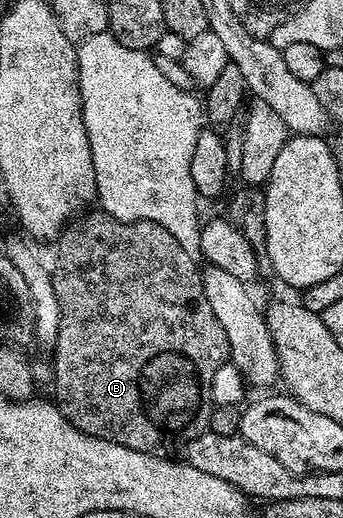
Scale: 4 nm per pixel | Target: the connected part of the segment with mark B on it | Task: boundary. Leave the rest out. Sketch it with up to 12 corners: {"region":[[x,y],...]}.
{"region":[[75,217],[50,264],[54,403],[160,454],[229,359],[166,226]]}

